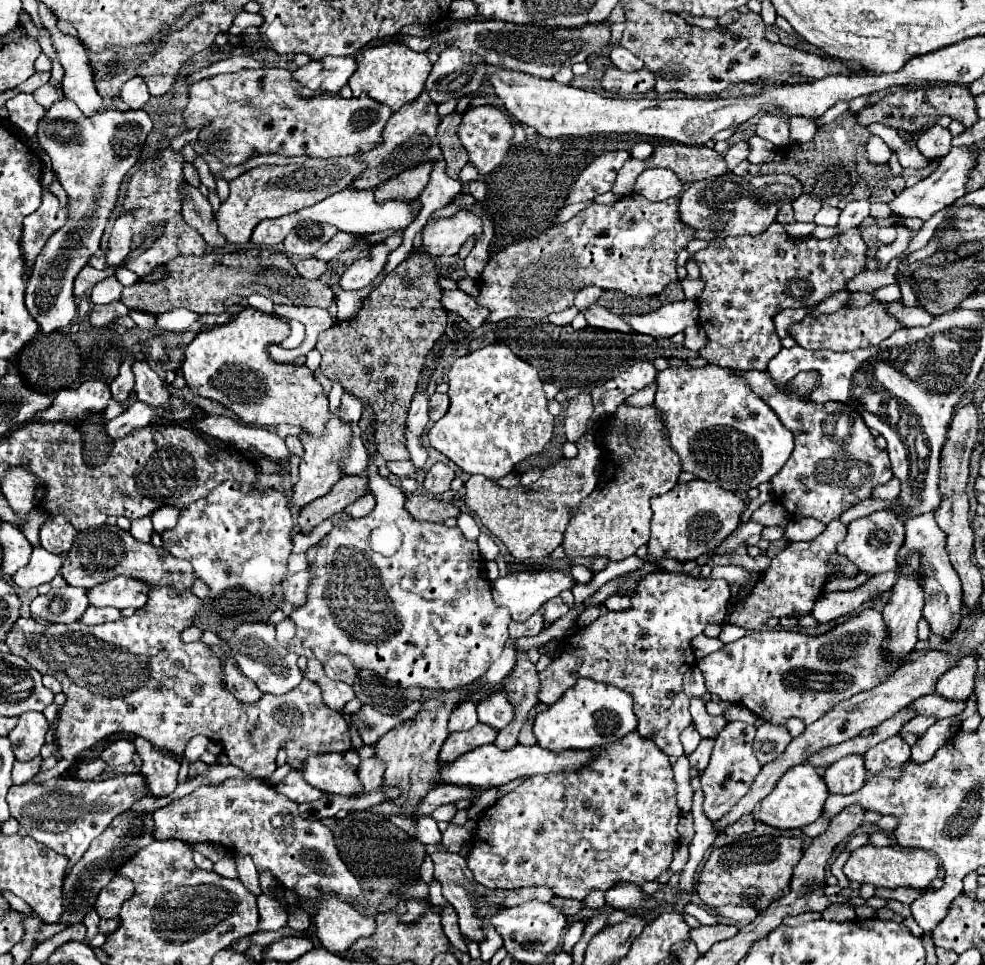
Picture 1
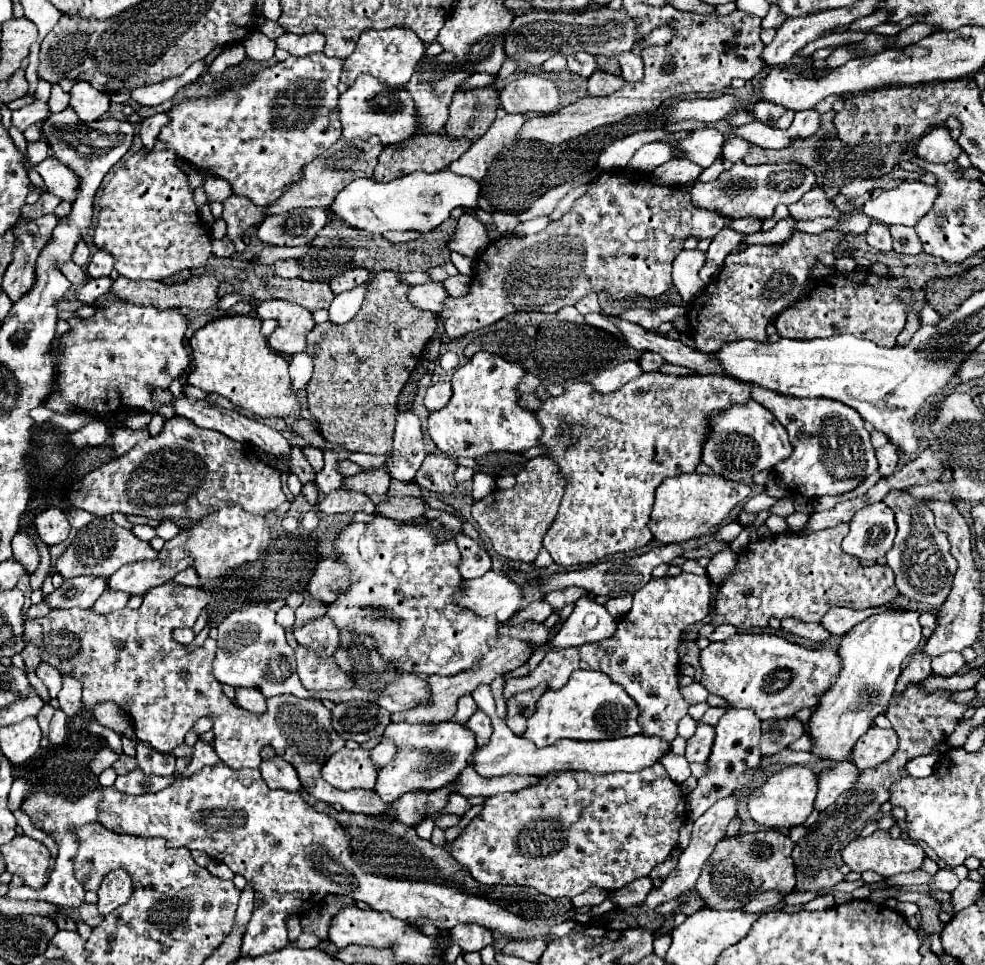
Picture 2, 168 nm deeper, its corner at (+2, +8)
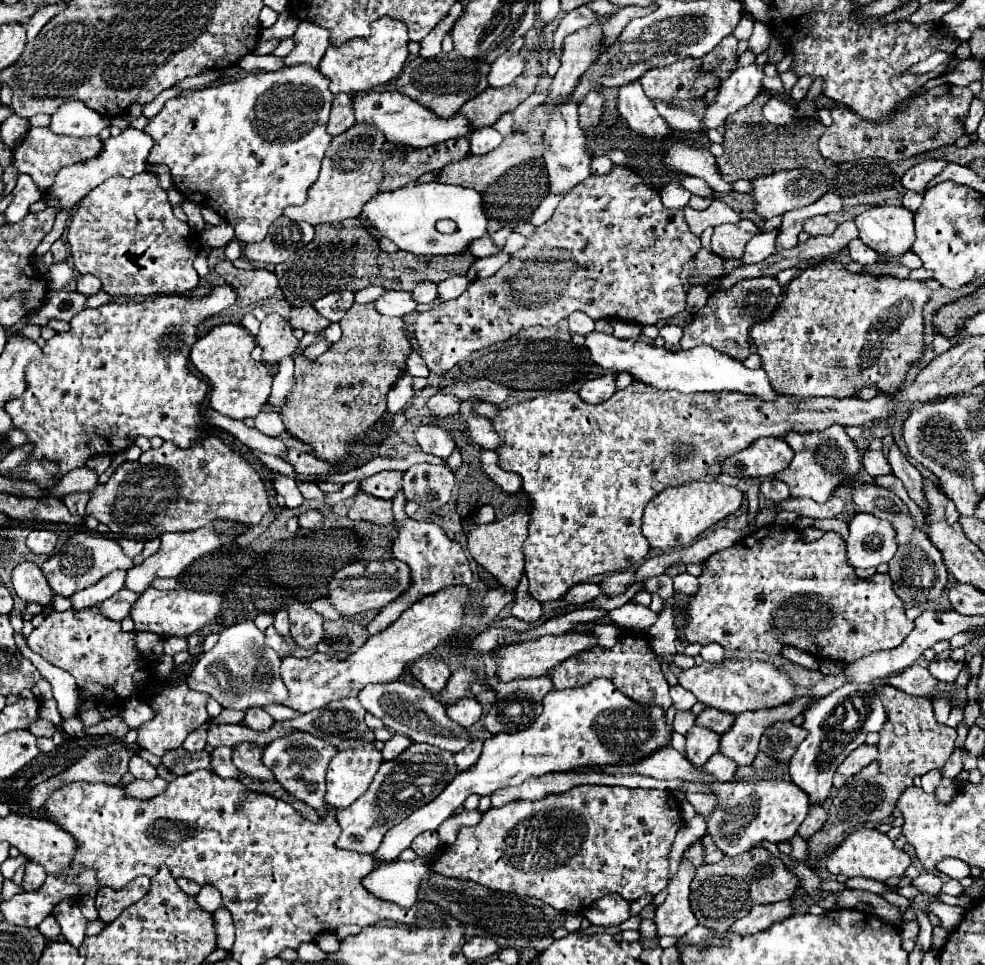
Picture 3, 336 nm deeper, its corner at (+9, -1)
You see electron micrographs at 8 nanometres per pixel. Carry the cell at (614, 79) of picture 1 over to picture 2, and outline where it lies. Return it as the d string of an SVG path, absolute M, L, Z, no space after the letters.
M593 72L587 84L587 92L593 96L609 96L623 88L627 82L623 76L615 76L609 72Z

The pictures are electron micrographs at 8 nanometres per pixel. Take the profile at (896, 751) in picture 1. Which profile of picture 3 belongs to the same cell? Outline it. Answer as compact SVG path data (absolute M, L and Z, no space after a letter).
M860 745L856 751L852 751L844 763L836 769L834 773L834 787L840 789L844 785L844 781L852 775L856 775L862 767L866 767L870 761L874 761L874 757L878 757L878 751L874 745Z

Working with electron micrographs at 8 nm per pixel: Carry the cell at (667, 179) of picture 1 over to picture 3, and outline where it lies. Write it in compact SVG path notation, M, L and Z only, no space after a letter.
M686 177L682 179L682 187L686 187L692 195L700 195L700 197L712 197L716 199L716 193L708 187L708 183L704 179L698 179L698 177Z

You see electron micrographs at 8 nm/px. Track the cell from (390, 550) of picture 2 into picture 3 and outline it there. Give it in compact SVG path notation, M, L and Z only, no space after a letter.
M422 657L414 663L412 675L432 693L440 693L446 687L446 681L450 679L450 669L442 661L428 661L428 657Z

